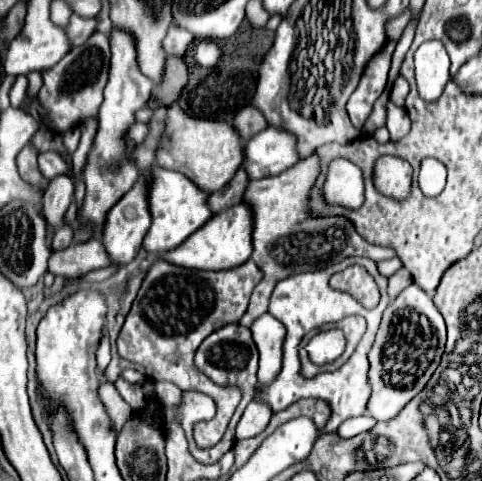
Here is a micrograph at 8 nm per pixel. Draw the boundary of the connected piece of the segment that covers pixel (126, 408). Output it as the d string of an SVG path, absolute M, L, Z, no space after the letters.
M111 382L101 384L99 390L97 390L97 394L99 394L99 400L101 400L103 406L105 406L107 416L109 416L111 422L113 422L115 432L119 432L121 426L123 426L132 415L131 407L123 400L121 394L117 392L117 388L115 388Z

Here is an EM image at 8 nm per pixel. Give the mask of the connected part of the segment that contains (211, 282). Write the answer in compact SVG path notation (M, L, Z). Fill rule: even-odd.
M157 260L143 286L131 306L131 312L121 328L117 338L117 348L121 358L141 364L145 368L145 376L149 380L169 380L177 384L181 390L199 390L211 396L217 404L215 420L197 422L195 442L201 448L209 448L219 442L225 434L225 428L241 400L241 390L237 386L219 386L211 382L205 374L201 374L193 362L199 344L209 336L213 330L239 322L249 306L251 292L255 284L261 280L261 270L253 260L219 272L205 272L205 270L187 270L175 266L165 260Z

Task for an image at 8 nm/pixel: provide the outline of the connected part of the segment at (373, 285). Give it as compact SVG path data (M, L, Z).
M349 266L331 278L331 286L351 294L365 308L375 308L379 304L379 288L375 278L363 266Z

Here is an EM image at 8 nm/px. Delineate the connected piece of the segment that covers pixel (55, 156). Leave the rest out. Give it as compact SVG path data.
M43 152L39 154L39 170L45 174L45 178L55 178L55 176L67 176L71 170L71 164L59 154L59 152Z

